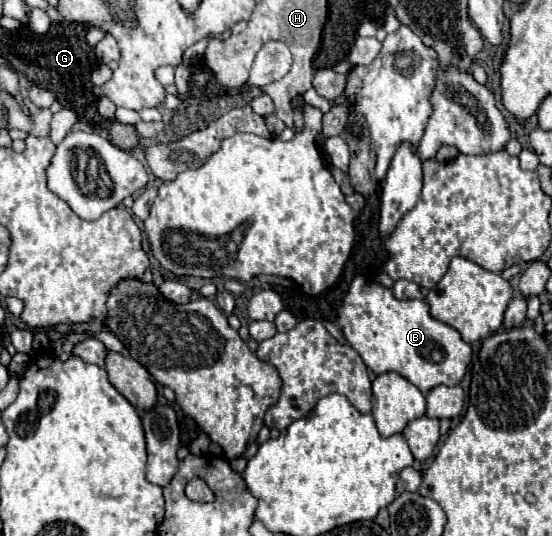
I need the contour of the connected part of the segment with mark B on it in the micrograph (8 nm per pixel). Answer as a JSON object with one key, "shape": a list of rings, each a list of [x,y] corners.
{"shape":[[[357,275],[341,305],[337,307],[337,325],[345,337],[345,341],[361,355],[365,365],[375,373],[387,373],[387,371],[397,371],[403,375],[407,381],[411,381],[419,391],[429,391],[437,385],[457,385],[471,361],[471,347],[461,339],[461,335],[449,327],[447,323],[441,323],[429,313],[429,305],[425,299],[397,299],[389,287],[383,287],[375,279],[367,279],[365,275]]]}

